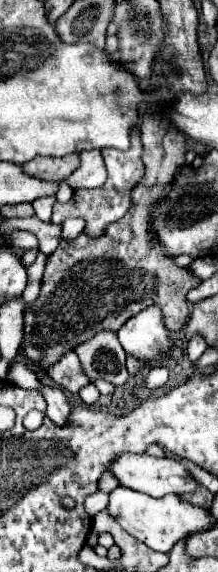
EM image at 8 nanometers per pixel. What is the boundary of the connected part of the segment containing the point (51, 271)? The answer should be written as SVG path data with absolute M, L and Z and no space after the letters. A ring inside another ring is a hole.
M143 115L141 141L145 175L133 187L133 205L127 215L121 221L111 223L101 237L85 237L85 233L81 233L73 241L63 241L57 251L47 259L41 293L25 313L25 335L21 343L21 355L37 363L45 373L49 371L49 365L55 365L65 353L73 351L83 341L89 341L89 337L95 337L99 331L117 333L117 329L121 329L121 325L129 317L135 317L141 309L147 309L149 305L161 307L165 315L165 329L169 329L169 333L179 333L185 327L185 321L189 317L187 291L197 287L201 281L197 281L197 277L189 277L189 269L173 263L173 255L167 253L167 249L159 245L159 241L149 233L149 225L153 225L153 205L167 197L169 185L175 181L175 175L185 165L187 137L183 133L177 133L177 129L169 129L169 125L161 121L161 117Z

